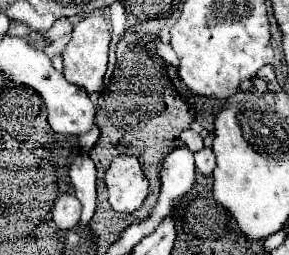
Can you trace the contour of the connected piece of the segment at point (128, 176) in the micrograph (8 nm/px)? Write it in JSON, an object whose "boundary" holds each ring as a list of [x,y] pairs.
{"boundary":[[[116,157],[106,173],[108,201],[114,211],[132,213],[148,195],[148,181],[136,157]]]}

